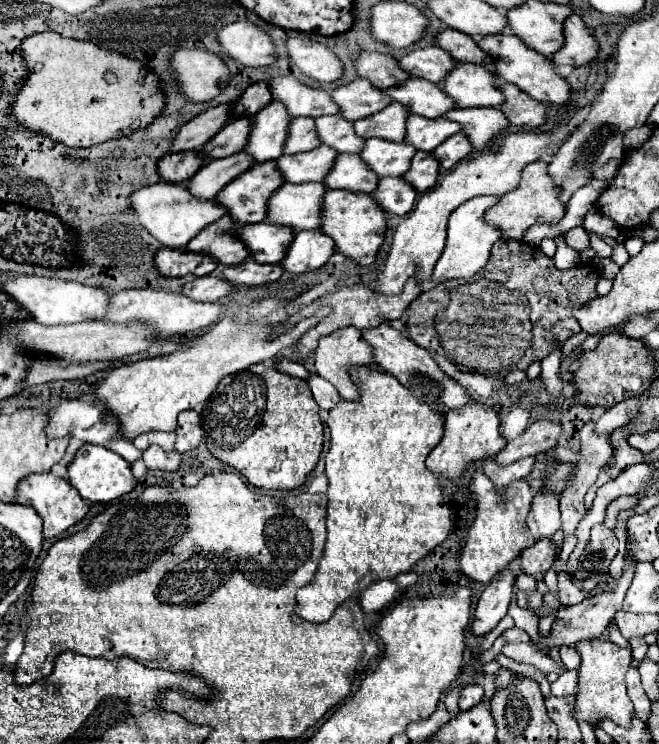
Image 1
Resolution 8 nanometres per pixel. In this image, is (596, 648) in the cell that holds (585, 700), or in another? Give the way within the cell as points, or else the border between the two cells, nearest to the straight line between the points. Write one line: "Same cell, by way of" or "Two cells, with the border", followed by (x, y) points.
Same cell, by way of (598, 675)

